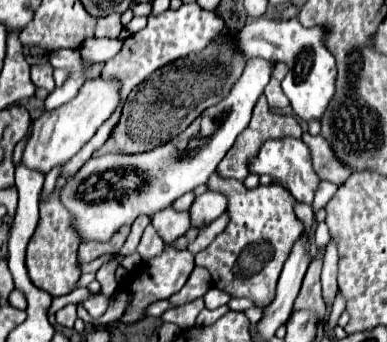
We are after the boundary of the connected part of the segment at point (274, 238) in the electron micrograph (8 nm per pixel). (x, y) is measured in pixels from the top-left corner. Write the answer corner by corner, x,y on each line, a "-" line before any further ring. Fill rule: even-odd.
216,174
210,176
208,180
208,190
222,192
228,198
228,212
230,212
230,224
222,234
214,238
214,242
196,254
196,266
204,266
214,280
214,286
220,288
222,292
230,294
232,298
250,298
256,308
266,306
270,298
274,298
274,286
278,282
278,274
282,272
282,266
292,250
292,244
304,234
304,224
296,218
294,214
294,198
290,192
286,192
278,184
268,184
268,186
258,186
254,190
246,190
242,182
238,180
228,180
228,178
218,178
-
258,242
268,242
272,244
274,256
272,260
254,276
250,278
234,278
232,266
238,260
240,252

